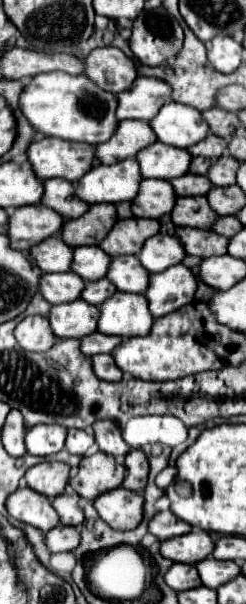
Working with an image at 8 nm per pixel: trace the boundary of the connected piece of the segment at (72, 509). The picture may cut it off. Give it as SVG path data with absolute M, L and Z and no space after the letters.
M78 493L58 495L58 497L52 501L52 505L54 505L54 509L58 511L60 521L62 521L64 525L74 525L74 527L82 525L82 521L84 521L84 511L82 511L82 507L80 507L80 495L78 495Z

